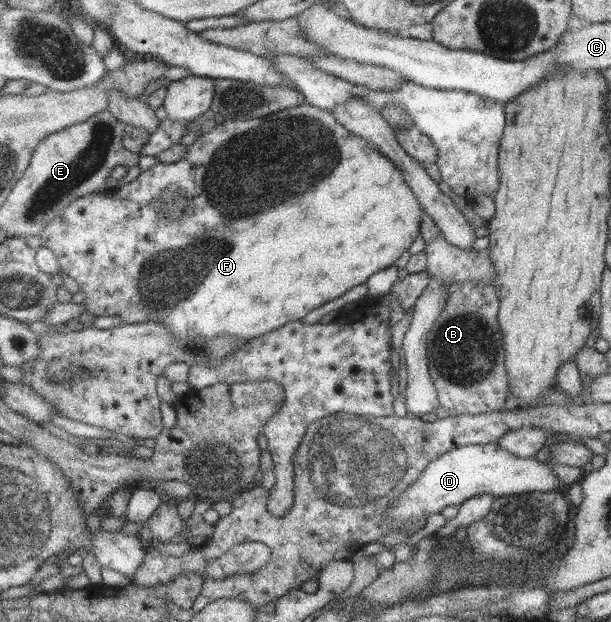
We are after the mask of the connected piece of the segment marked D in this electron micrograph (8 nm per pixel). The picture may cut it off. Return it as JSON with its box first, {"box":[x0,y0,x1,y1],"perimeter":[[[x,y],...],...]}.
{"box":[386,443,561,520],"perimeter":[[[497,443],[471,444],[453,449],[442,454],[437,460],[430,462],[422,472],[422,475],[400,497],[390,504],[386,510],[386,517],[402,520],[427,518],[430,514],[440,513],[446,506],[460,505],[464,500],[480,494],[490,494],[494,497],[501,495],[519,494],[524,492],[551,492],[561,484],[555,472],[551,469],[551,462],[543,463],[536,457],[523,458],[499,448]]]}

